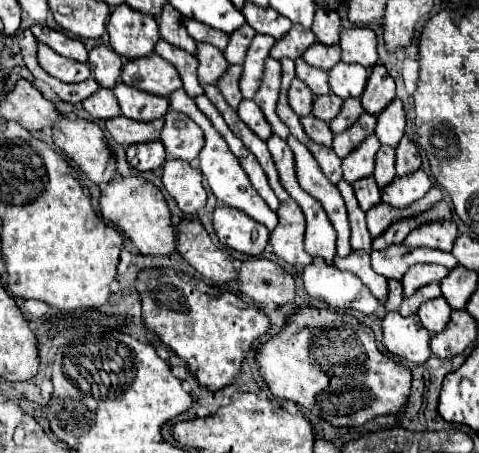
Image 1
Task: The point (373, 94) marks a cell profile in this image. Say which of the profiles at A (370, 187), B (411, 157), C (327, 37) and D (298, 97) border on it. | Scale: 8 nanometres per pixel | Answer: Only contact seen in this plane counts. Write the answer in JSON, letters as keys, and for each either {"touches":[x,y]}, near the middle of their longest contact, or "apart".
{"A":"apart","B":"apart","C":"apart","D":"apart"}

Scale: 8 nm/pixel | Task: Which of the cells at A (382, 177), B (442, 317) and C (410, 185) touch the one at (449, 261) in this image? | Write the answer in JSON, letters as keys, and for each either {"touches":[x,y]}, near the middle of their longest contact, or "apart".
{"A":"apart","B":"apart","C":"apart"}

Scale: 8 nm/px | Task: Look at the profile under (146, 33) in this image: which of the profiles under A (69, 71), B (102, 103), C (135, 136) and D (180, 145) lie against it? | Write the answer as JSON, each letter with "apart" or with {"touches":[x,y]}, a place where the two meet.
{"A":"apart","B":"apart","C":"apart","D":"apart"}

